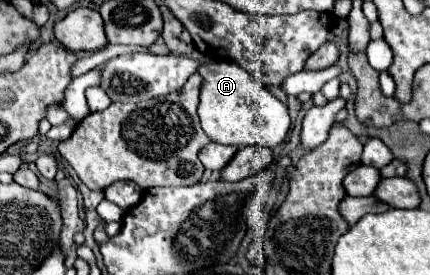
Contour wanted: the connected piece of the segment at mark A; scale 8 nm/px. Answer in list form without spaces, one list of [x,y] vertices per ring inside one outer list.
[[[208,63],[200,65],[198,73],[204,77],[200,91],[198,117],[204,133],[220,145],[236,147],[266,147],[272,149],[280,145],[290,129],[288,107],[280,103],[272,93],[268,93],[256,79],[252,79],[236,63]]]

